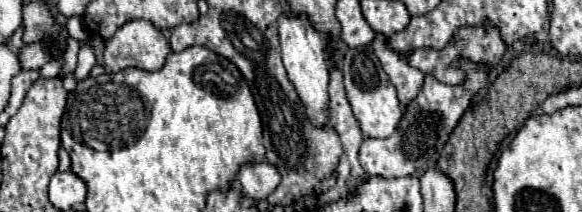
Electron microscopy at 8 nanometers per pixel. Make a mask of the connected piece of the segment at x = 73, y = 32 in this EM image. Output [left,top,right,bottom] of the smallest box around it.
[66,17,89,42]

